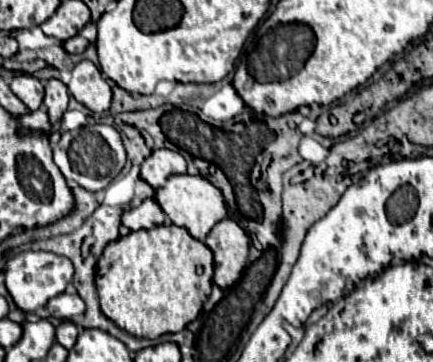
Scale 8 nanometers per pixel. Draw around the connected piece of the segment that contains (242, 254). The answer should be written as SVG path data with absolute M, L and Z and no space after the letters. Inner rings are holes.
M224 217L214 225L204 243L214 253L214 283L222 289L234 285L248 259L248 237L244 229L234 219Z

